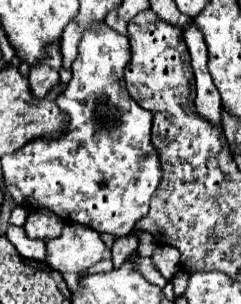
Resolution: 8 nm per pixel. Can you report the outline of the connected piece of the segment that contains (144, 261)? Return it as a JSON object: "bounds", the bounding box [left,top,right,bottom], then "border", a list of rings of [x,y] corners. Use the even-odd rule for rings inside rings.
{"bounds":[138,258,166,288],"border":[[[140,258],[138,260],[138,272],[142,272],[150,282],[158,284],[160,288],[166,286],[166,278],[156,270],[156,266],[154,266],[154,262],[150,258]]]}

